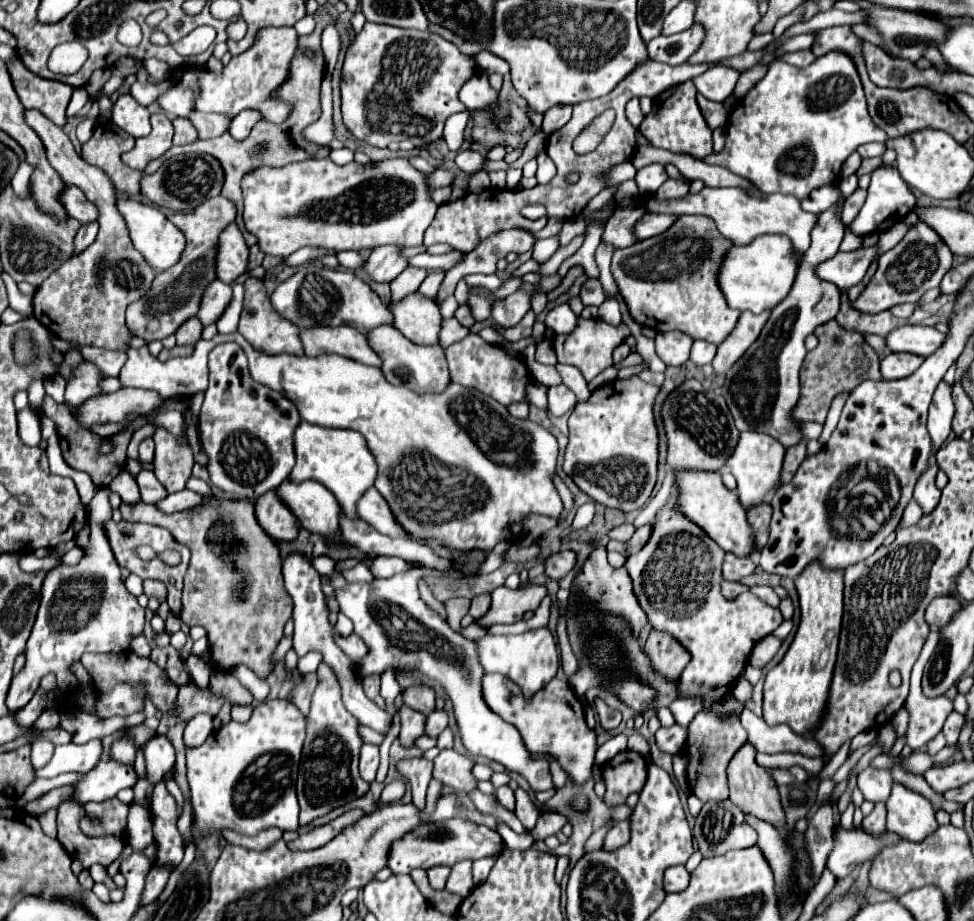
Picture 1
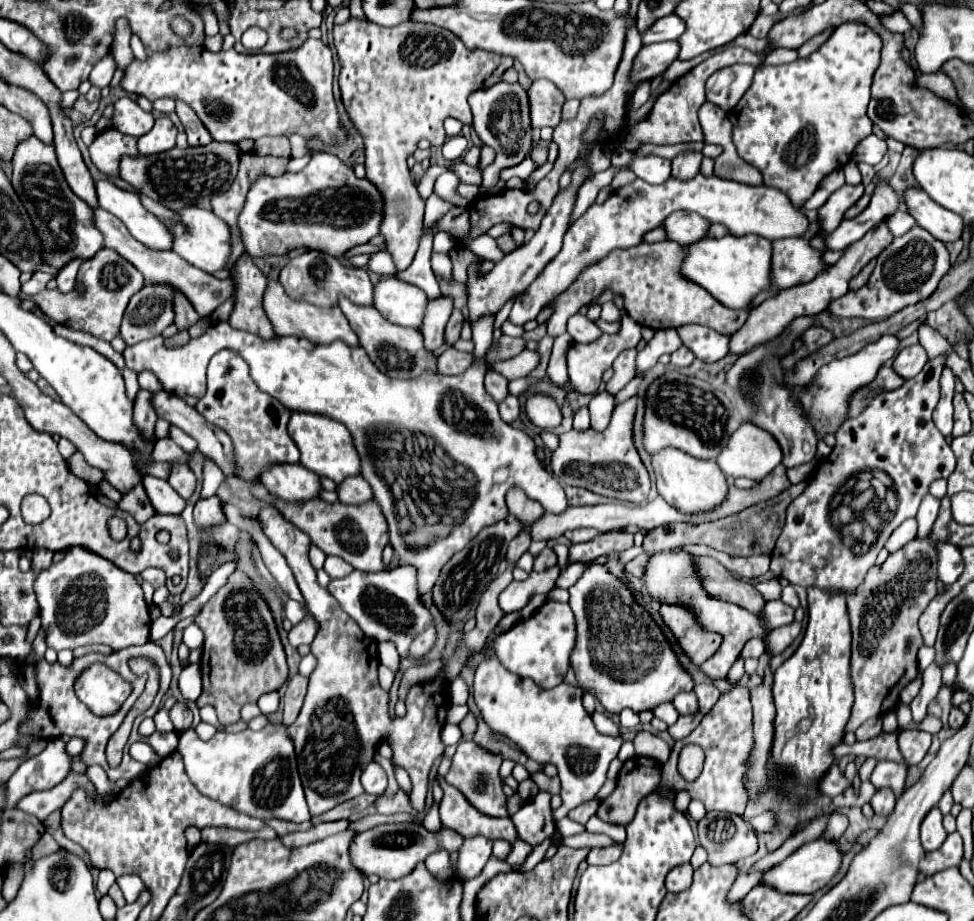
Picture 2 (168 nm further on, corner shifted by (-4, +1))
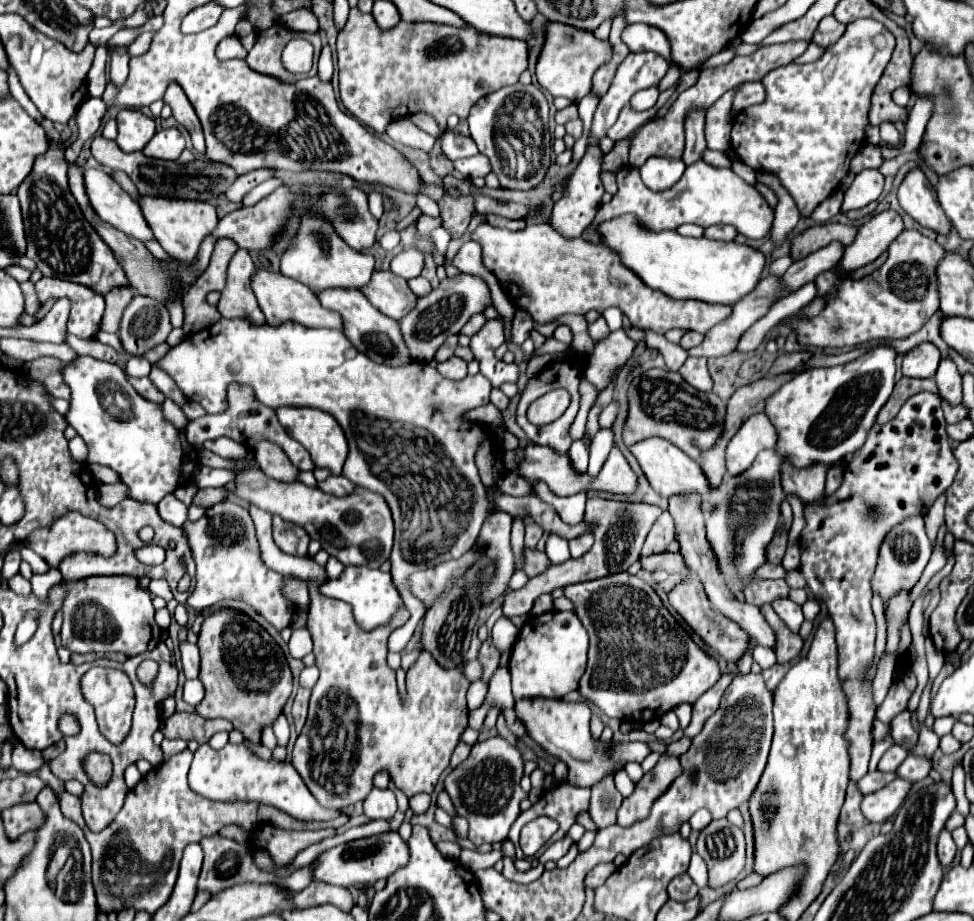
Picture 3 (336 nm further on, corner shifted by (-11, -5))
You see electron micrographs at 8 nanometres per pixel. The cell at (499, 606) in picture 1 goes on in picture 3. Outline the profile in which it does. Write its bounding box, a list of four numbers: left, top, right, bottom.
[502,497,662,617]

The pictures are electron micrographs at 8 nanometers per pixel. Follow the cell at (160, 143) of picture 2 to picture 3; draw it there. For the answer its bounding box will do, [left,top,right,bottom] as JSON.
[144,127,184,159]

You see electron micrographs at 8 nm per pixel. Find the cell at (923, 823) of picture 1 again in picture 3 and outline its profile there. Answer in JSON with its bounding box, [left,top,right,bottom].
[938,829,956,867]

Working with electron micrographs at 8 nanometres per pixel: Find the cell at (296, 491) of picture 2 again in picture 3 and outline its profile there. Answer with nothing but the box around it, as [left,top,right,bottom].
[254,443,300,483]

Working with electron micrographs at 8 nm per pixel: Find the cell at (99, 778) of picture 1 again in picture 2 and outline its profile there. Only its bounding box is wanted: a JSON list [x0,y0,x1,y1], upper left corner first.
[17,775,95,821]

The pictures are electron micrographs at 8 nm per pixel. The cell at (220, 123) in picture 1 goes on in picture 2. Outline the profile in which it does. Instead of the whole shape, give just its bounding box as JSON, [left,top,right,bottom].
[175,101,213,147]

